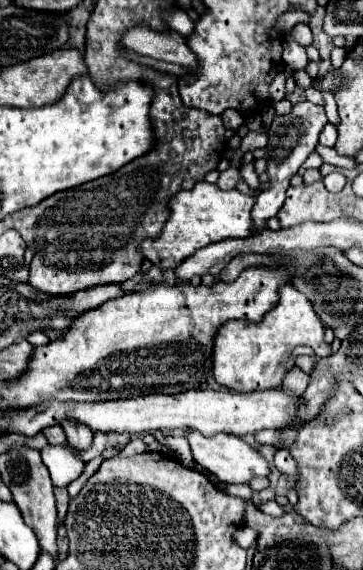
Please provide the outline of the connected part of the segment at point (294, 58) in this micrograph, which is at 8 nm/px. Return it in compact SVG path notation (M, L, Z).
M287 37L287 41L285 41L283 61L285 61L285 65L289 65L289 67L293 67L293 69L305 69L307 63L309 63L307 53L305 53L305 47L297 45L291 37Z

